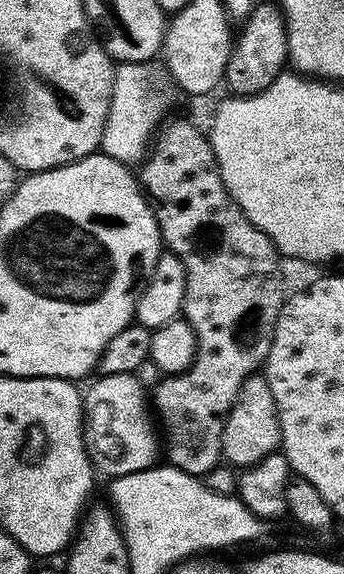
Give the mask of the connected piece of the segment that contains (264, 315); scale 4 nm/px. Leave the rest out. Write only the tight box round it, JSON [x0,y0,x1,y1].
[139,119,287,477]

